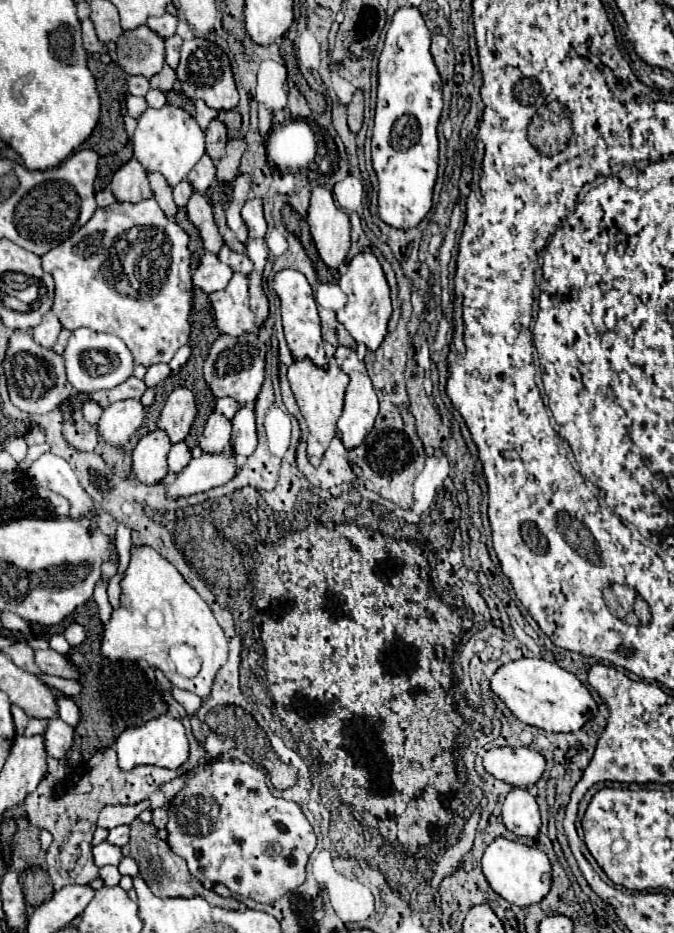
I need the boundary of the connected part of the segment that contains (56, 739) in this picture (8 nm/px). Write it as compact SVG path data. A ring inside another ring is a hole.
M54 717L50 719L44 731L44 739L46 739L46 753L50 757L62 759L74 741L74 727L70 727L60 717Z

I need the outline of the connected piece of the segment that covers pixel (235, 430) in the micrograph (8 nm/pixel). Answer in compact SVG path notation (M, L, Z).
M244 405L236 417L232 419L232 439L230 443L234 445L234 451L238 455L252 455L258 443L258 435L256 435L256 417L254 417L254 409Z

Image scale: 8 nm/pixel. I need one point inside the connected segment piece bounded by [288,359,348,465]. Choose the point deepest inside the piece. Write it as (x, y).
(319, 392)

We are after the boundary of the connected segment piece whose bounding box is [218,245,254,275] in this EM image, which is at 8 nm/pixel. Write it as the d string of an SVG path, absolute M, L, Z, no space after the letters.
M224 245L222 249L220 249L220 253L218 253L218 257L222 259L222 261L226 261L230 267L232 267L232 271L240 271L240 273L250 273L252 271L252 261L250 261L250 257L246 255L246 253L236 253L236 251L232 251L228 245Z

